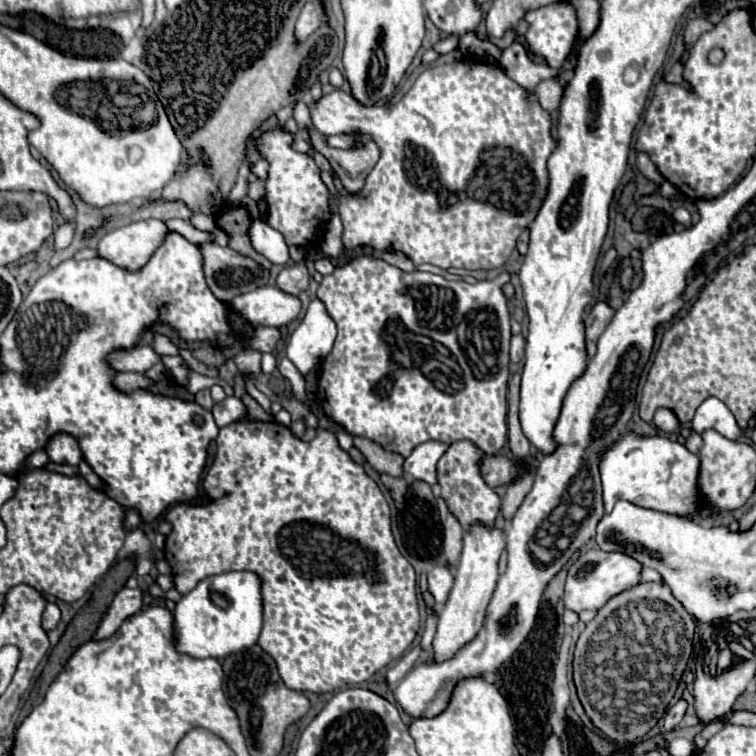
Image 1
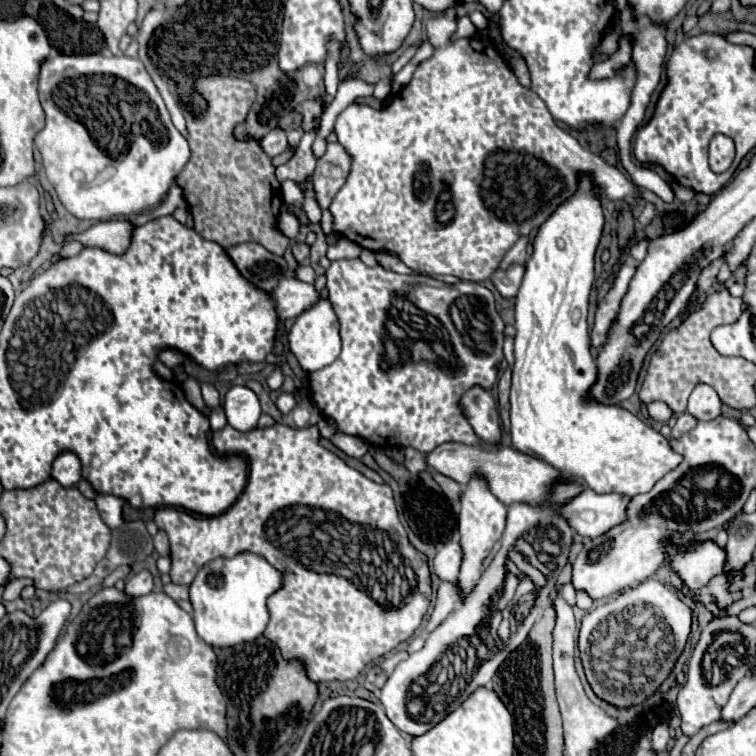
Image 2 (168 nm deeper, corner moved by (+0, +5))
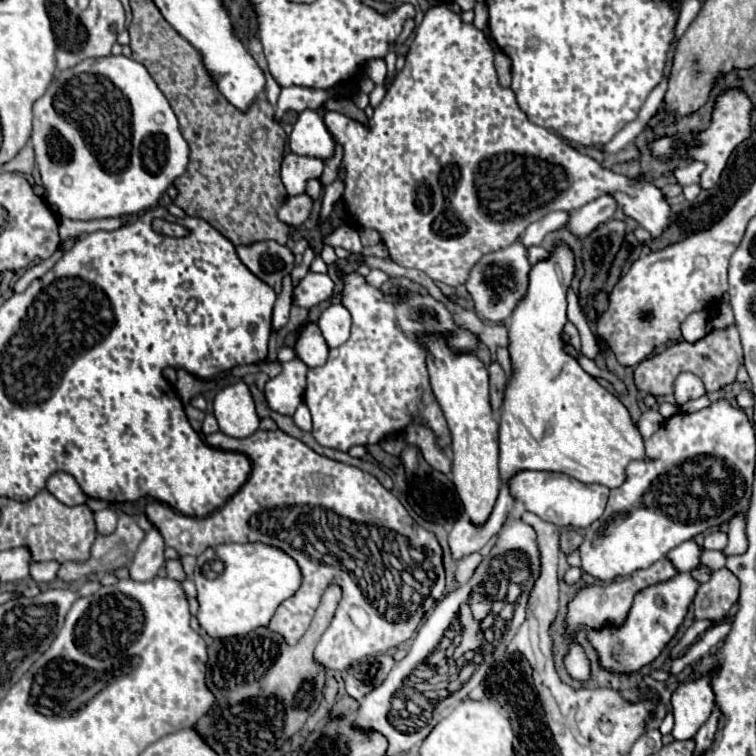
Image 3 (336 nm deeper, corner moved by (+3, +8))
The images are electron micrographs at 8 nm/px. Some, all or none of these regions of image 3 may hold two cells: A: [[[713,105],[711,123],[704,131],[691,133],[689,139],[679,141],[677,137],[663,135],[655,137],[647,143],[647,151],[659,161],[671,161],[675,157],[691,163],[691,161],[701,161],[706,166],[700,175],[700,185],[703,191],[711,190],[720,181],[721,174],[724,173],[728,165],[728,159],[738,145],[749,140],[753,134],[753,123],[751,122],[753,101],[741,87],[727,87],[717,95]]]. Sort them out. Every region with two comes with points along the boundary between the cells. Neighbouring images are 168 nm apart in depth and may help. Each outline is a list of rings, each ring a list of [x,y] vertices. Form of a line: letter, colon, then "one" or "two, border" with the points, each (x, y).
A: one

